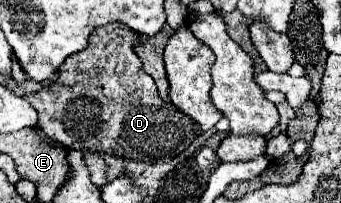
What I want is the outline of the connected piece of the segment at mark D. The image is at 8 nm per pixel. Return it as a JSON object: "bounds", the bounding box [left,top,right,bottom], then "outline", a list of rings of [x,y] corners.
{"bounds":[24,23,200,163],"outline":[[[108,23],[90,35],[90,43],[84,51],[78,51],[60,65],[58,79],[38,93],[24,99],[38,111],[38,127],[68,149],[106,153],[146,163],[168,163],[180,155],[196,137],[200,127],[184,117],[172,103],[164,103],[158,95],[154,79],[142,69],[142,61],[134,53],[136,33],[122,23]]]}

